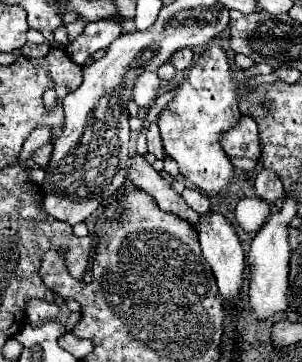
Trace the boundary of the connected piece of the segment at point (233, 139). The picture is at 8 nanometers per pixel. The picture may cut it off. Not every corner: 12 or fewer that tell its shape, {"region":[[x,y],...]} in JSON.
{"region":[[253,117],[221,135],[229,157],[259,161],[261,143]]}

